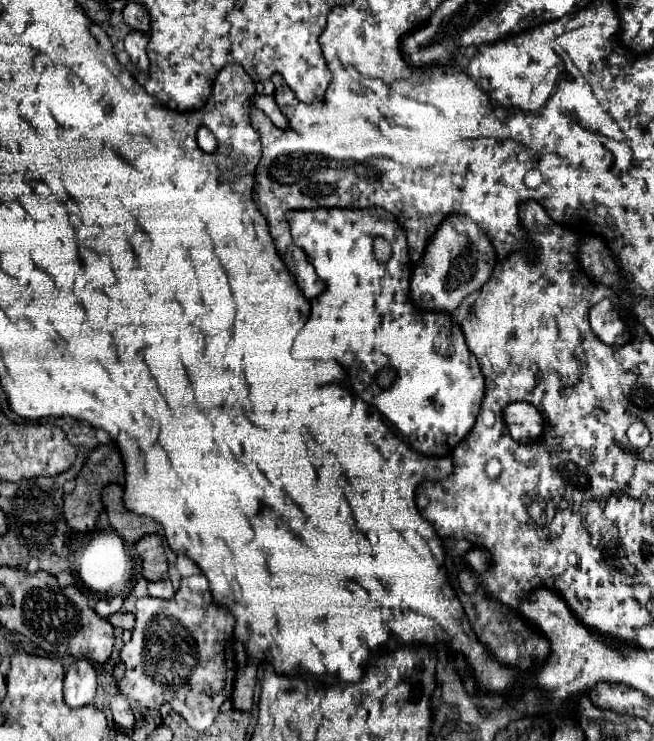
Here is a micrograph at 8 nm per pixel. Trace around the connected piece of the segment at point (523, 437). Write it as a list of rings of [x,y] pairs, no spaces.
[[[510,403],[504,409],[504,421],[510,429],[510,435],[518,443],[532,443],[542,435],[544,421],[540,411],[530,403]]]

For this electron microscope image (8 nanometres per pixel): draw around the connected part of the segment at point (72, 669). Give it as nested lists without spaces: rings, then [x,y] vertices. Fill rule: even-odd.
[[[78,659],[66,669],[64,701],[70,707],[84,707],[94,701],[96,695],[96,671],[90,661]]]

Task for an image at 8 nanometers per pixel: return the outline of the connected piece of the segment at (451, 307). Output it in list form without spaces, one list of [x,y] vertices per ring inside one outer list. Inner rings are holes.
[[[448,215],[442,219],[442,227],[434,233],[436,235],[428,239],[424,257],[414,267],[410,291],[418,307],[454,313],[466,295],[478,291],[490,279],[496,263],[496,251],[490,237],[482,231],[482,227],[476,227],[468,215]],[[426,293],[430,295],[428,303],[424,299]]]

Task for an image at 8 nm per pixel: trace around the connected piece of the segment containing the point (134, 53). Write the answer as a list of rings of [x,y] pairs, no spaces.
[[[130,31],[124,39],[124,47],[126,47],[130,61],[142,73],[148,73],[148,67],[150,67],[150,61],[148,61],[148,55],[146,55],[146,45],[148,45],[148,37],[140,35],[138,31]]]

